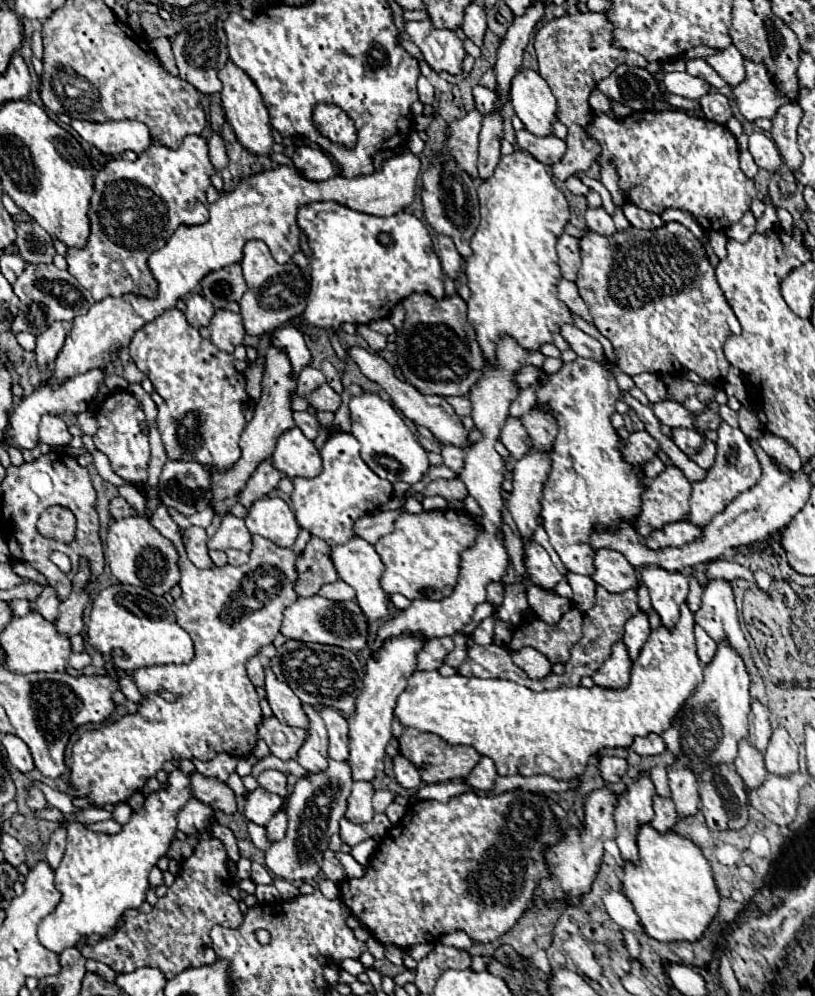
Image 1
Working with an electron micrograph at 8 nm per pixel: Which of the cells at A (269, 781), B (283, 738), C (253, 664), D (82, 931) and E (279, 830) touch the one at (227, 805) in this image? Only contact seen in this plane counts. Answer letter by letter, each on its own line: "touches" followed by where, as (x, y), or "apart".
A: apart
B: apart
C: apart
D: touches (189, 787)
E: apart

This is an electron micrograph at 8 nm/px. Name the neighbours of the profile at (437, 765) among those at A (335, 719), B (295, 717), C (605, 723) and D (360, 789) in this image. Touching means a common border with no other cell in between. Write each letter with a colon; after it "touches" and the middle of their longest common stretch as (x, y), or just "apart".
A: apart
B: apart
C: touches (444, 739)
D: apart

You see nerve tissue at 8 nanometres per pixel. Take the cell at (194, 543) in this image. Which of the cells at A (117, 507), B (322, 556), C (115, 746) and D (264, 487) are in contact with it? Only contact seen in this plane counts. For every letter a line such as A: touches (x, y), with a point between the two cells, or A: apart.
A: apart
B: apart
C: touches (189, 558)
D: apart

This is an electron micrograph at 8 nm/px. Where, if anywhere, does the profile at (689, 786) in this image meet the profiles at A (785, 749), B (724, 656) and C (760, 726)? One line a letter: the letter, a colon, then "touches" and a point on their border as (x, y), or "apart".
A: apart
B: touches (687, 767)
C: apart

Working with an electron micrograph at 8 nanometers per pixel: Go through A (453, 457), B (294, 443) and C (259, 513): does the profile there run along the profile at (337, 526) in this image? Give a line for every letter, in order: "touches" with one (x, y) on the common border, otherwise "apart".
A: apart
B: touches (316, 475)
C: touches (294, 515)

